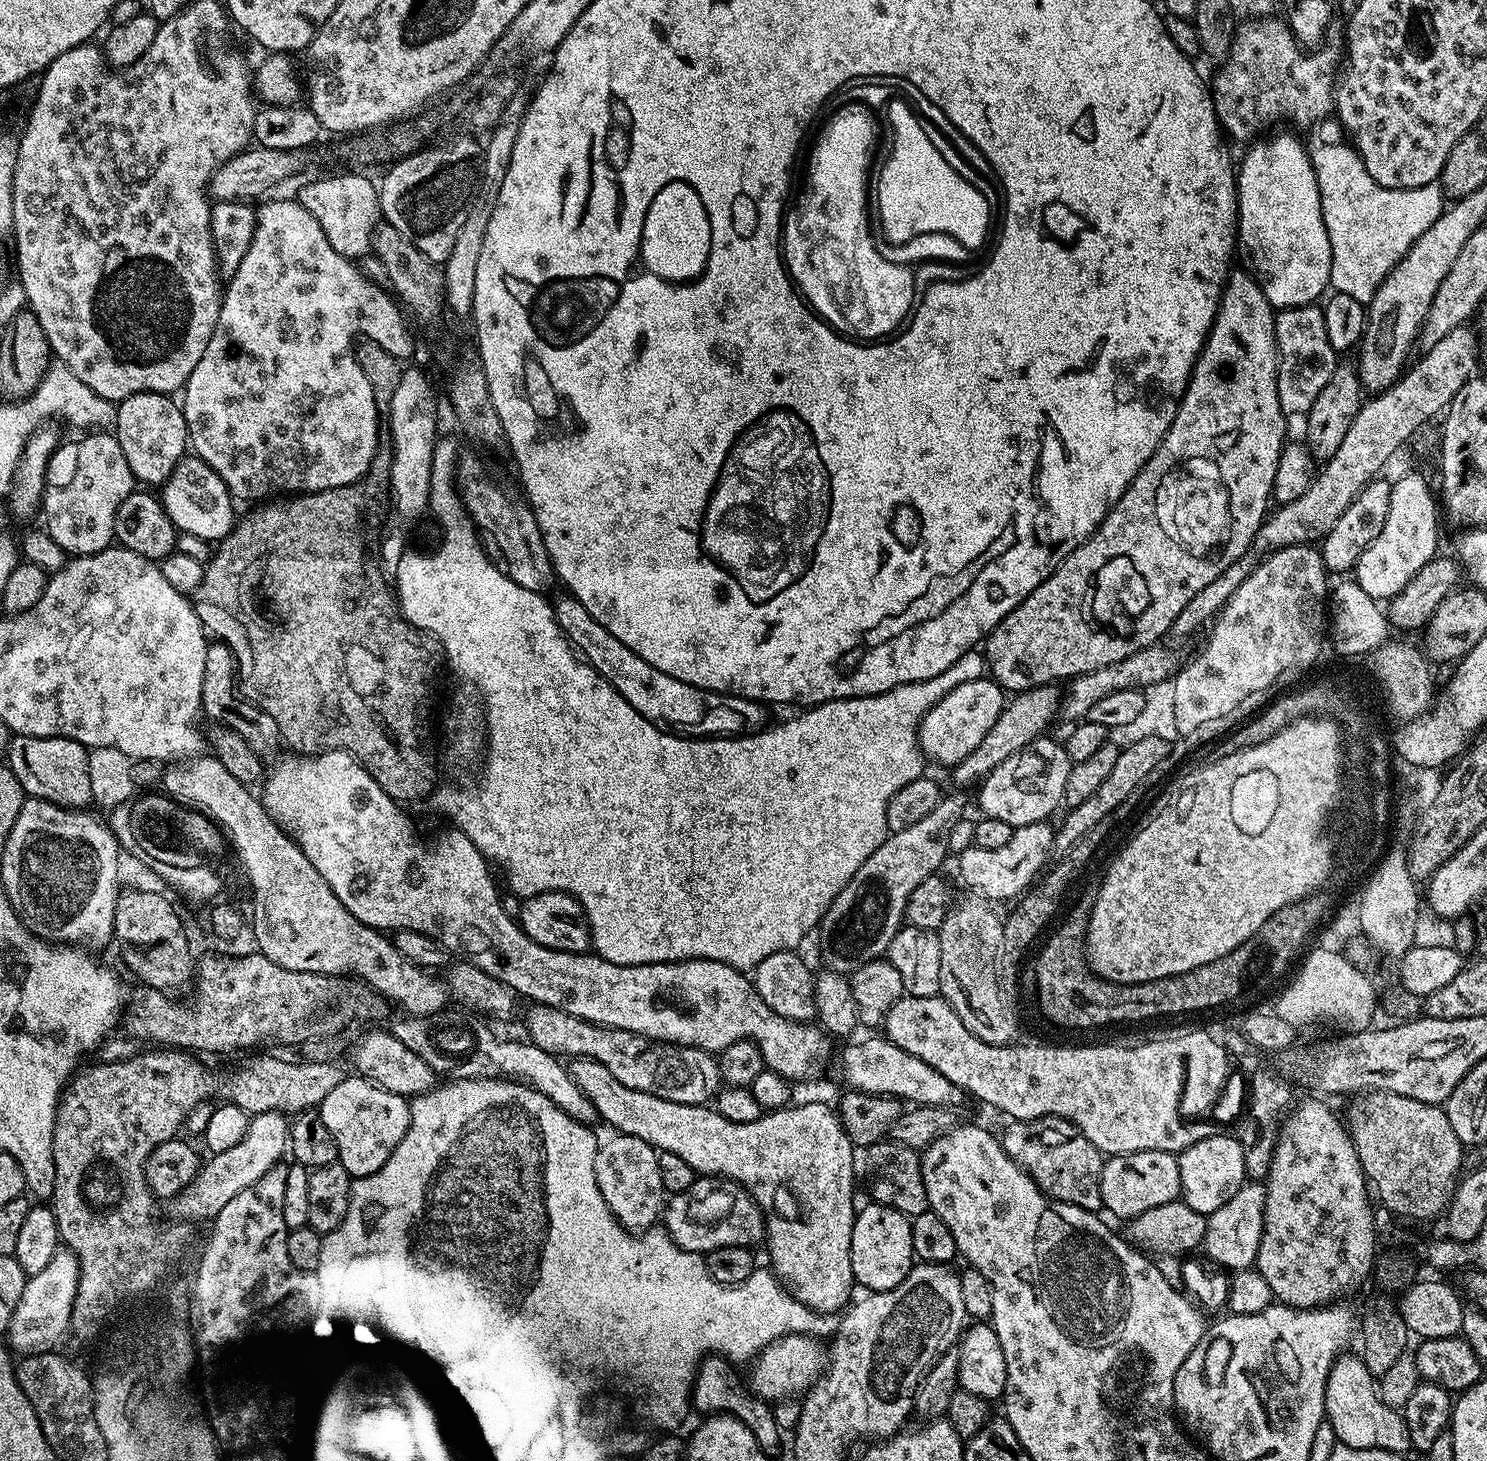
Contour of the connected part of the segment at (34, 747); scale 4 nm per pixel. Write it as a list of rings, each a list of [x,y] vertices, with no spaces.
[[[18,736],[8,742],[6,763],[31,799],[54,802],[63,808],[87,809],[93,803],[88,769],[89,749],[61,736]]]

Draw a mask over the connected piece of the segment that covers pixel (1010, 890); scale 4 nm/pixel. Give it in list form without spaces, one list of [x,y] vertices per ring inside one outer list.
[[[1040,821],[1015,828],[1010,840],[1001,849],[983,849],[976,845],[968,847],[956,858],[961,878],[966,885],[980,890],[979,893],[989,901],[1017,899],[1037,879],[1045,867],[1044,862],[1053,853],[1055,829],[1050,825],[1047,821]]]

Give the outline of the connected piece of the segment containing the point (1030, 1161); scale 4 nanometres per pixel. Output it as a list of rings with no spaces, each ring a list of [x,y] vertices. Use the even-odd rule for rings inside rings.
[[[1043,1116],[1037,1120],[1012,1120],[1009,1128],[1002,1135],[1004,1152],[1020,1168],[1030,1174],[1030,1178],[1040,1189],[1054,1200],[1070,1202],[1074,1206],[1082,1206],[1082,1210],[1099,1213],[1104,1208],[1102,1202],[1102,1170],[1105,1155],[1097,1150],[1094,1142],[1086,1138],[1069,1120],[1061,1116]]]

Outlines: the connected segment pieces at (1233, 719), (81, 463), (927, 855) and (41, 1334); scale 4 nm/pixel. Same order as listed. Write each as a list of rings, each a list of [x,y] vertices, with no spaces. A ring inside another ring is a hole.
[[[1307,544],[1294,545],[1289,548],[1283,548],[1277,552],[1270,553],[1265,560],[1257,563],[1256,569],[1250,574],[1250,578],[1246,578],[1246,582],[1242,582],[1242,586],[1238,586],[1238,590],[1234,590],[1234,594],[1224,604],[1224,608],[1216,617],[1211,625],[1212,637],[1208,640],[1208,645],[1193,658],[1192,664],[1188,664],[1177,671],[1174,679],[1171,681],[1172,687],[1172,716],[1176,719],[1176,732],[1188,744],[1205,744],[1211,745],[1220,739],[1221,736],[1232,731],[1241,722],[1249,719],[1253,714],[1260,711],[1265,704],[1273,699],[1277,690],[1284,690],[1289,687],[1288,684],[1295,678],[1296,672],[1304,672],[1316,659],[1320,656],[1320,647],[1326,644],[1326,601],[1330,596],[1330,583],[1328,584],[1330,573],[1324,567],[1324,560],[1320,557],[1320,549],[1316,546]]]
[[[96,430],[85,436],[87,437],[83,441],[80,440],[78,444],[78,465],[73,479],[67,486],[47,487],[41,499],[42,517],[44,516],[46,522],[45,531],[67,555],[73,557],[98,553],[113,543],[114,518],[117,516],[118,506],[136,488],[135,476],[130,470],[129,463],[126,462],[126,456],[116,436],[104,430]]]
[[[956,790],[951,794],[953,796],[945,795],[940,804],[934,806],[934,810],[930,810],[930,814],[926,814],[926,818],[921,818],[915,826],[885,836],[878,850],[874,850],[874,854],[870,854],[870,858],[866,858],[866,862],[858,866],[854,878],[850,878],[838,898],[834,898],[818,925],[820,944],[828,951],[824,960],[829,969],[851,974],[866,962],[881,959],[887,953],[890,942],[894,942],[894,934],[898,934],[898,930],[905,923],[904,912],[908,909],[914,890],[918,890],[918,882],[937,875],[941,871],[940,863],[946,858],[949,859],[950,830],[954,830],[954,826],[958,826],[958,822],[965,819],[964,807],[968,804],[964,797],[967,795],[963,791]]]
[[[59,1247],[53,1254],[50,1263],[38,1274],[25,1279],[22,1296],[11,1315],[6,1331],[7,1345],[19,1355],[35,1355],[45,1351],[66,1330],[71,1327],[73,1299],[77,1294],[77,1282],[80,1277],[80,1267],[77,1258],[68,1248]]]

